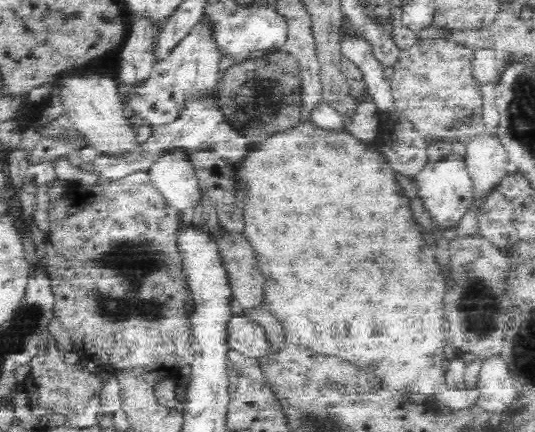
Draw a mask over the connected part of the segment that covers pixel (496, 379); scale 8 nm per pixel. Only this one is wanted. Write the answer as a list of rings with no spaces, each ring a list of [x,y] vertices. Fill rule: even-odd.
[[[499,353],[482,359],[476,388],[480,392],[477,404],[489,412],[503,413],[518,393],[509,367]]]

